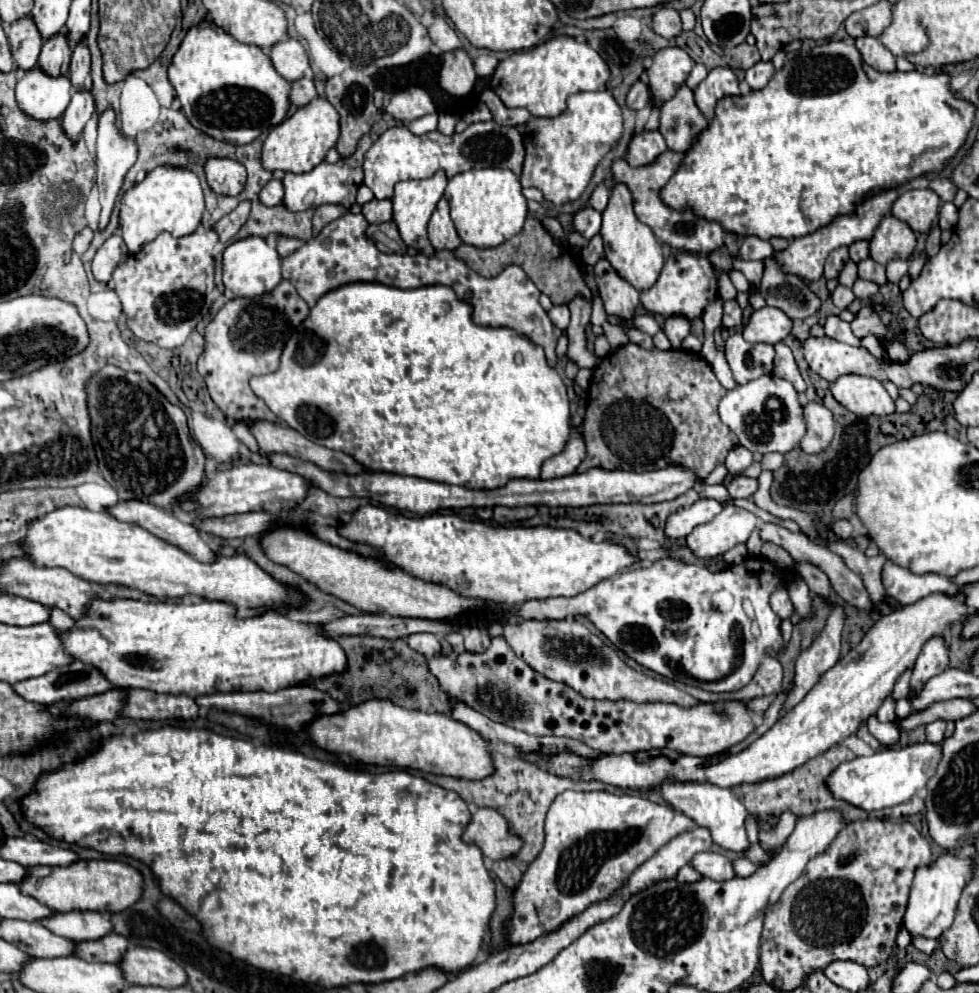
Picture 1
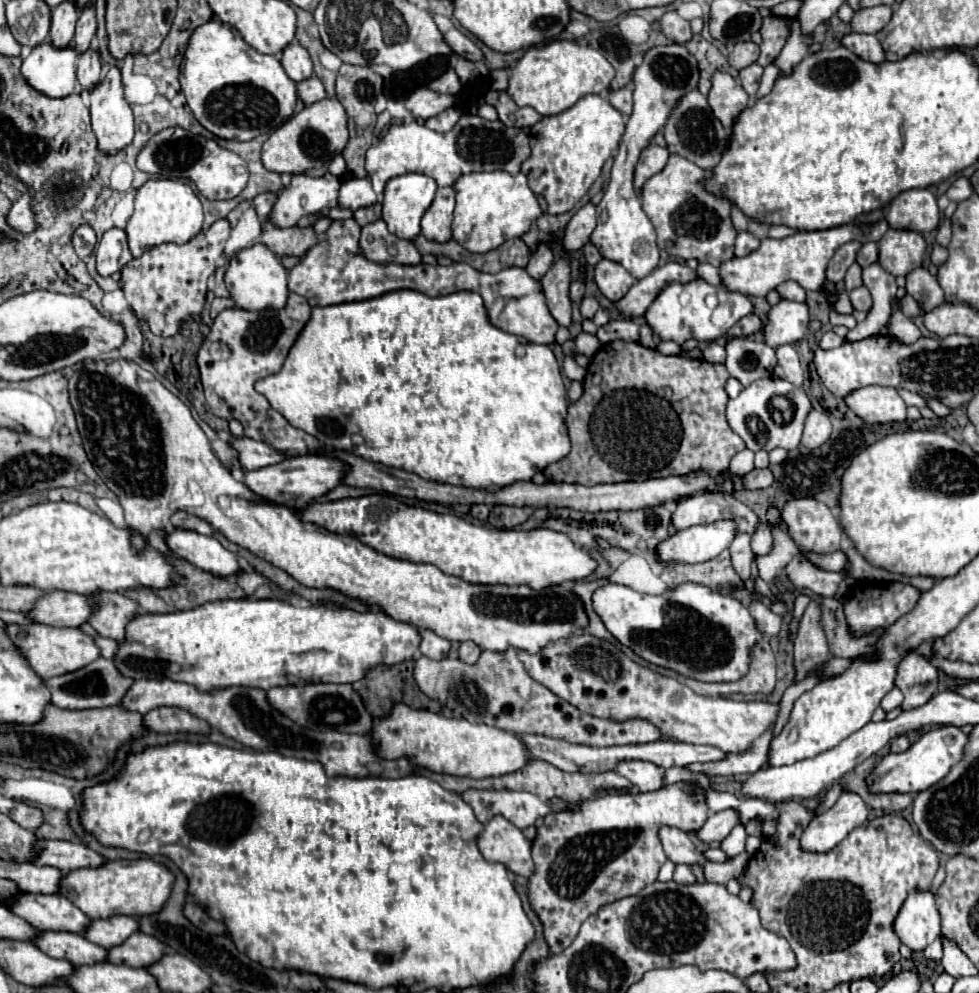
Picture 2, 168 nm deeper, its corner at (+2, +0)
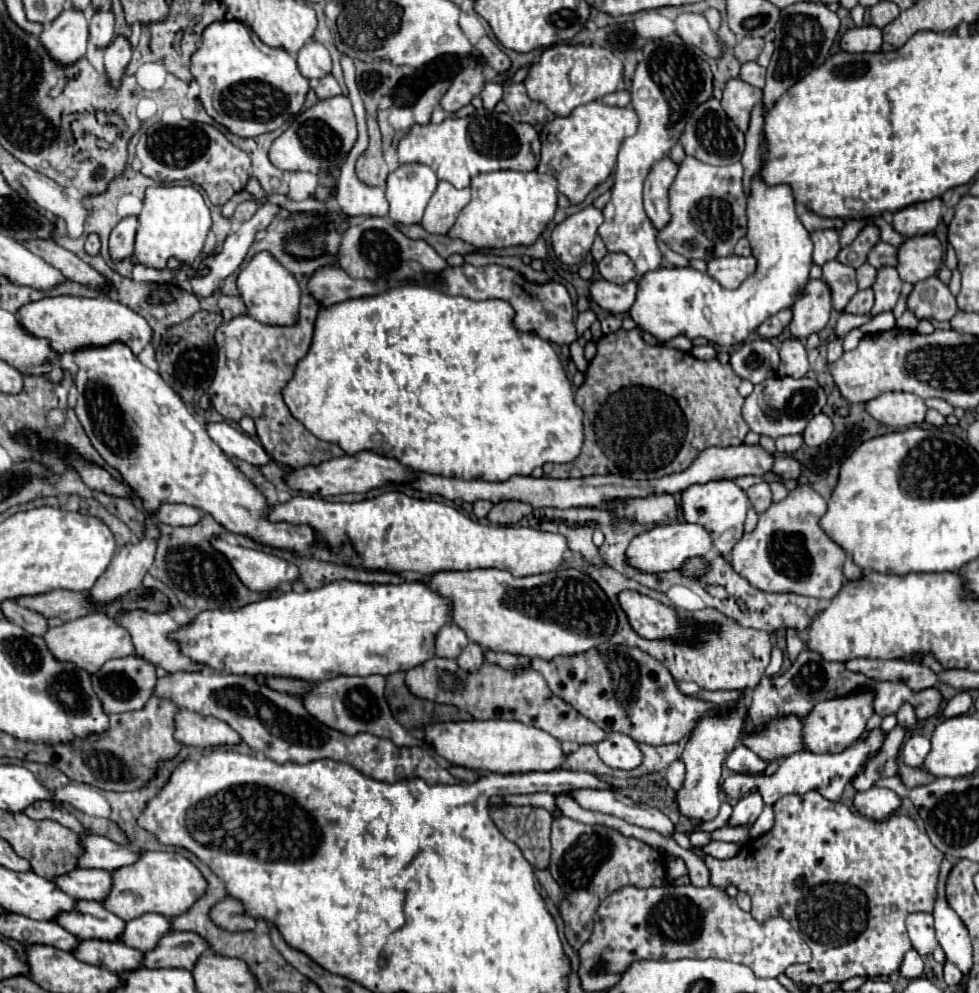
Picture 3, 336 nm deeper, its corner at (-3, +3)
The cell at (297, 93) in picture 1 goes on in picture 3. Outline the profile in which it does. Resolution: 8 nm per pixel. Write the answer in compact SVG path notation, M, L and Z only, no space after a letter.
M329 74L329 76L325 76L325 78L319 80L315 92L317 92L317 96L319 96L321 100L323 100L323 98L333 98L333 96L339 96L339 94L341 94L341 86L339 86L337 80Z

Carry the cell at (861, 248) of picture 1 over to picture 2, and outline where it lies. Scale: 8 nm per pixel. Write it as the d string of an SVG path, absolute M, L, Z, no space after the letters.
M864 243L864 245L860 247L858 255L856 255L856 263L858 263L860 267L872 265L872 263L876 263L876 259L878 259L878 247L876 247L876 243Z

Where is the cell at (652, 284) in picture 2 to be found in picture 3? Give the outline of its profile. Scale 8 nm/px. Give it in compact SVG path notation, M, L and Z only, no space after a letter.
M593 280L589 286L589 294L595 304L599 304L603 310L609 310L613 314L623 314L631 308L637 294L637 282L625 282L625 284L611 284L607 280Z

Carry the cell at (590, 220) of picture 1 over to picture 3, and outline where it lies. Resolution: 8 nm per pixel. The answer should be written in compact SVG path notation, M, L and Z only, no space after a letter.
M587 206L581 212L565 218L553 230L555 256L565 264L581 264L589 254L597 228L603 222L603 214L595 206Z

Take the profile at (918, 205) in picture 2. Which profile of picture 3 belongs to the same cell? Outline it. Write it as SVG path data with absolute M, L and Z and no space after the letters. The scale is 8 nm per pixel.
M933 198L929 202L919 202L907 206L893 214L893 228L903 236L931 234L941 220L941 200Z

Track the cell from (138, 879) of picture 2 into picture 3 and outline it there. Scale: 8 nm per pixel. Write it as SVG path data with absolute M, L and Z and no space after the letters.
M143 852L143 856L131 864L113 872L113 888L103 906L123 920L139 918L147 912L175 918L185 914L207 890L207 880L199 868L179 852Z

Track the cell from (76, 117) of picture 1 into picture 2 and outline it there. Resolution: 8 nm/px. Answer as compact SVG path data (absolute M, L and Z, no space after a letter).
M86 51L80 55L78 65L76 65L76 79L78 79L78 93L94 89L94 85L98 85L98 81L102 81L102 61L98 57L98 53L94 51Z

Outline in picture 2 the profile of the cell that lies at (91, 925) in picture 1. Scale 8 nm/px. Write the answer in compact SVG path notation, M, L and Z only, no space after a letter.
M114 915L114 917L108 917L108 919L92 919L90 929L86 929L86 933L82 933L82 935L88 941L102 945L104 949L110 949L114 945L120 945L134 931L138 931L138 919Z

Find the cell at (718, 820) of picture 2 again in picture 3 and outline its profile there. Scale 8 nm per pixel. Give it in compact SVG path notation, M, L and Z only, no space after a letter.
M747 794L743 796L735 806L733 806L733 816L729 820L729 824L739 826L739 824L753 824L757 820L757 816L761 814L765 802L761 798L761 794Z

